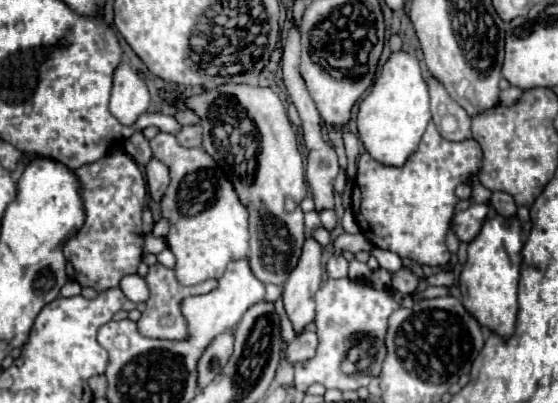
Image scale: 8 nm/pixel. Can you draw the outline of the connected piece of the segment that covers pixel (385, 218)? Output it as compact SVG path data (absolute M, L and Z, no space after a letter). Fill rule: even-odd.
M430 122L426 134L422 136L418 152L412 154L402 168L382 166L376 160L372 160L368 152L360 156L358 174L354 178L354 188L352 188L352 212L356 216L362 234L374 246L396 252L400 258L408 258L418 264L446 266L450 260L450 252L446 248L446 234L450 228L450 220L454 216L454 208L460 202L454 190L458 184L470 186L472 176L478 174L480 168L482 168L482 148L474 138L466 138L462 142L444 140L436 130L434 122Z

